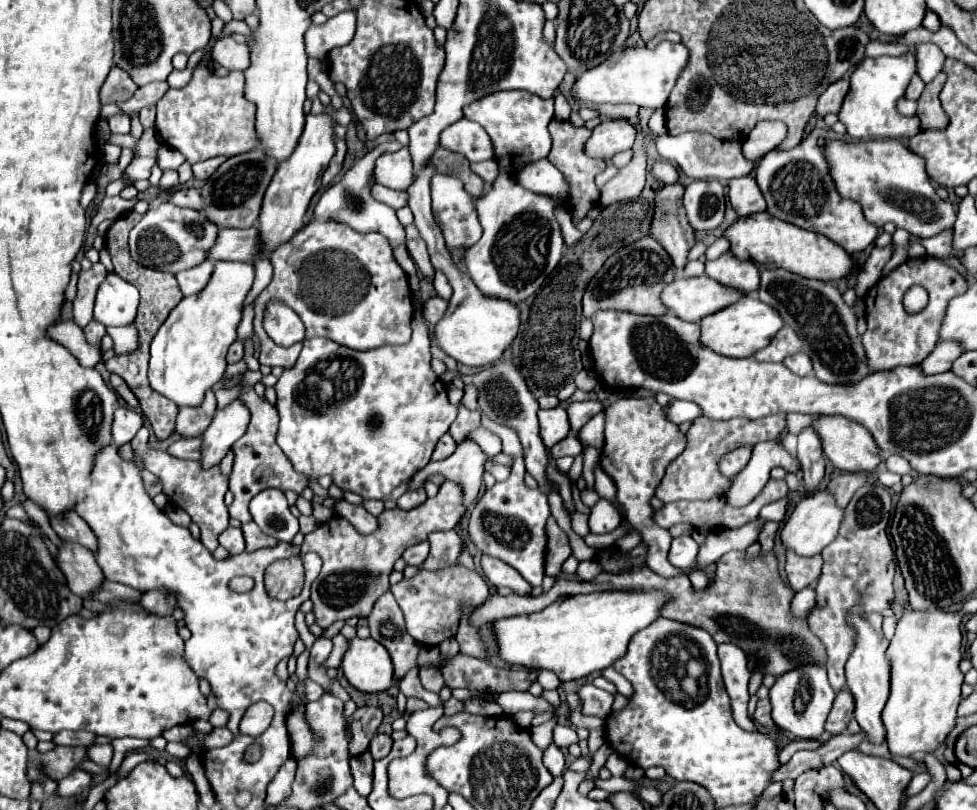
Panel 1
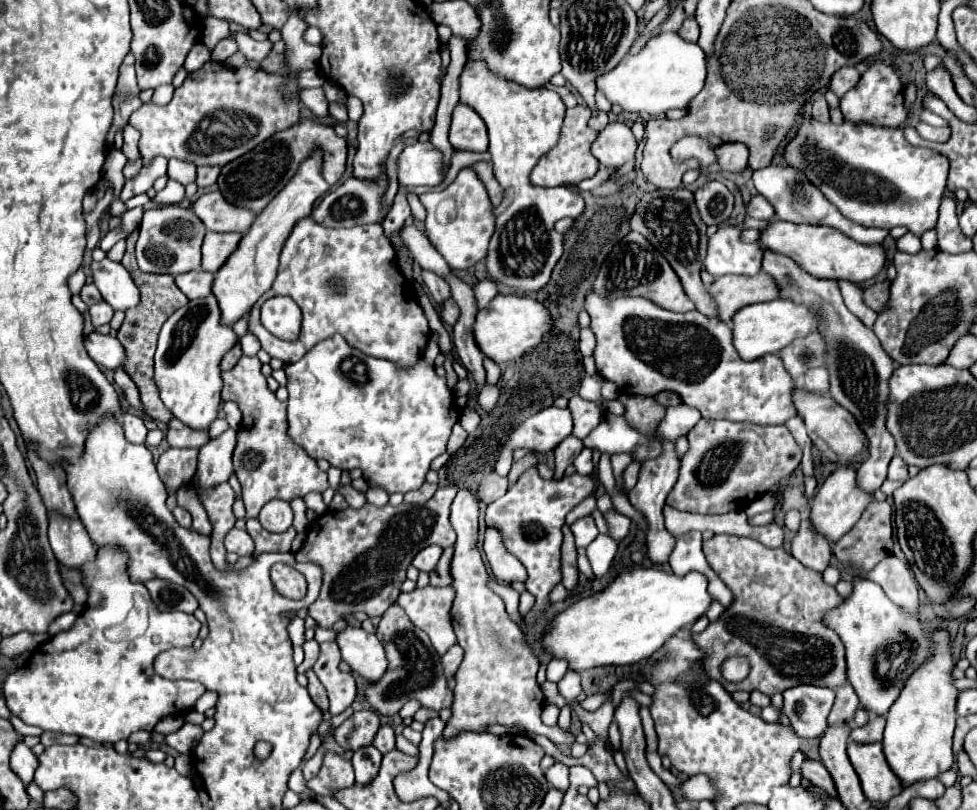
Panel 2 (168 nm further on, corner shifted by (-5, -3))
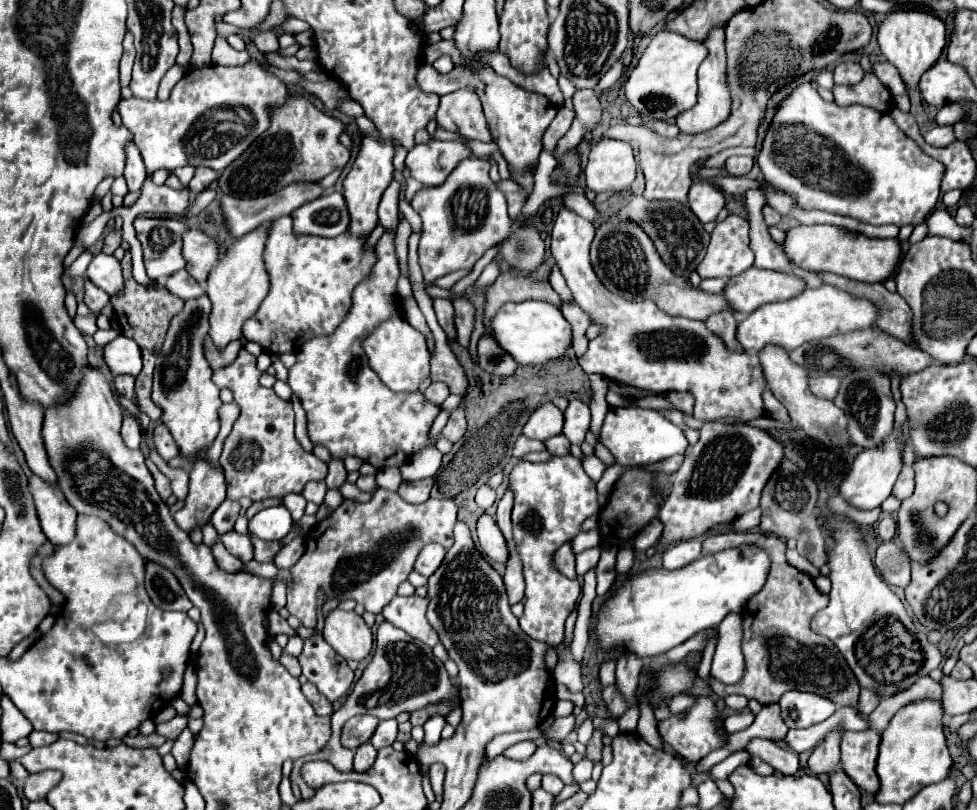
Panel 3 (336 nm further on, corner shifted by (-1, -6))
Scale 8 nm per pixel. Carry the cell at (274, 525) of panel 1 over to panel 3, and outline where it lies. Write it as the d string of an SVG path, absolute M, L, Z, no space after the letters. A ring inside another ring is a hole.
M271 506L257 512L249 522L249 532L261 540L281 540L289 534L293 518L285 506Z

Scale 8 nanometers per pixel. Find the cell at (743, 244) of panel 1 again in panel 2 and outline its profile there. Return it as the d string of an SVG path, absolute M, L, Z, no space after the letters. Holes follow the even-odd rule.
M771 221L767 229L763 229L761 247L783 253L791 257L801 269L813 273L821 279L845 279L851 283L865 283L873 279L885 265L887 253L881 245L861 245L851 237L845 237L841 231L831 227L817 225L797 225L787 221Z

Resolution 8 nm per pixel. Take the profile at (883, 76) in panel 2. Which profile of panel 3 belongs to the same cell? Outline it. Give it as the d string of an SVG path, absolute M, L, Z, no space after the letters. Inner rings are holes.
M867 72L863 80L855 86L835 86L835 104L837 106L853 106L853 104L863 104L869 106L877 112L889 112L893 96L891 92L883 86L883 82L875 76L875 72Z

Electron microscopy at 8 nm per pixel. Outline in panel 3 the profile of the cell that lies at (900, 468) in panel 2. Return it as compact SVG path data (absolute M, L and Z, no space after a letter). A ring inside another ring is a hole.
M903 466L901 474L897 476L897 482L893 486L893 496L903 500L907 496L911 496L913 492L913 468L911 466Z

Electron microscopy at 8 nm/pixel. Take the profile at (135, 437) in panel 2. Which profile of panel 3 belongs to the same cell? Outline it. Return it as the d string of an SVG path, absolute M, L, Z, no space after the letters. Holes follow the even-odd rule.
M125 416L123 418L121 438L123 438L125 446L139 448L139 444L141 444L141 426L139 426L139 422L135 418L131 418L131 416Z

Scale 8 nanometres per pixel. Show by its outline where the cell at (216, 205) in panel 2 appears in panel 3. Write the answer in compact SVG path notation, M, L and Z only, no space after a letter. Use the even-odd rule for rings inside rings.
M291 184L289 188L283 188L281 192L273 194L273 196L261 196L261 198L253 198L253 200L241 200L241 198L233 198L233 196L223 196L221 198L221 212L225 218L225 226L229 230L229 234L233 238L241 238L247 232L259 228L263 222L291 214L295 208L299 208L301 204L321 196L323 190L317 188L317 184Z

